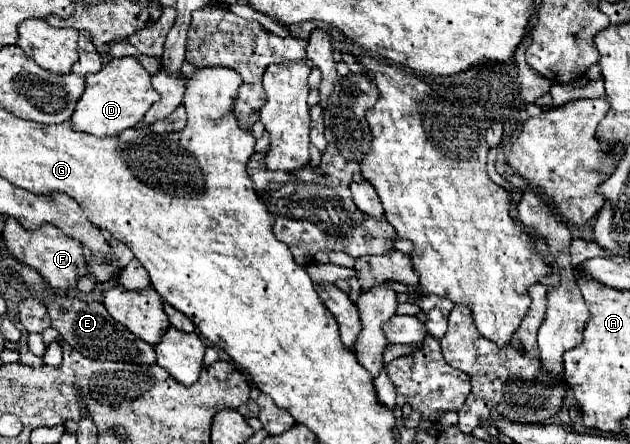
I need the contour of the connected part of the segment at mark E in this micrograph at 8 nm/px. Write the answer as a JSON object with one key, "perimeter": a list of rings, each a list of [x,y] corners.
{"perimeter":[[[52,295],[46,301],[46,307],[52,319],[52,327],[60,333],[64,343],[76,347],[82,355],[88,355],[90,359],[100,359],[100,361],[126,361],[126,363],[144,363],[144,365],[156,363],[154,347],[150,347],[146,341],[138,339],[126,327],[114,321],[108,315],[108,311],[102,307],[102,303],[84,303],[76,297]]]}

